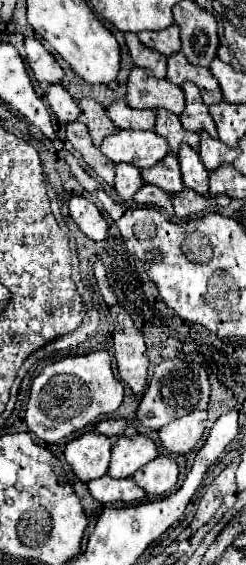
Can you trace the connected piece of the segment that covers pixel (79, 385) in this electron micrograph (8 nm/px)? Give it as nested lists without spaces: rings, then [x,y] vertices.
[[[97,350],[45,366],[43,372],[33,380],[25,420],[35,436],[47,444],[59,444],[89,430],[87,426],[93,426],[99,416],[115,414],[121,402],[123,384],[113,374],[111,356],[107,350]]]

